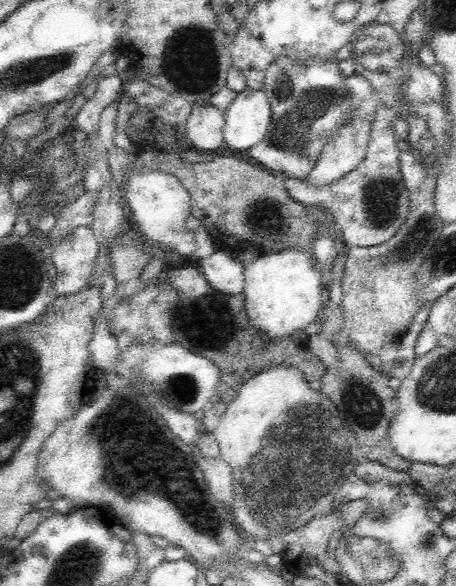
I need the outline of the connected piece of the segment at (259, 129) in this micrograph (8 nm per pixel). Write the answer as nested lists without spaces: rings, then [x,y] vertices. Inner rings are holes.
[[[246,86],[225,110],[223,146],[246,150],[258,144],[271,122],[271,106],[264,90]]]

